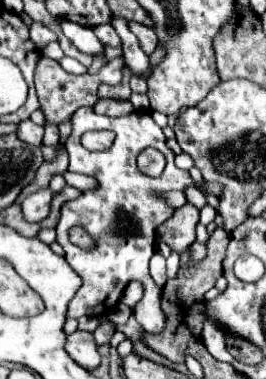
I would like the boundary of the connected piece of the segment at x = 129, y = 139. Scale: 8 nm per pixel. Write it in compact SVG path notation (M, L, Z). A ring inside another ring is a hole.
M79 108L73 114L73 132L65 142L65 150L69 154L69 172L79 172L93 176L99 182L97 190L83 192L77 200L71 200L63 204L61 218L57 224L57 242L65 250L67 262L77 270L83 284L77 290L75 298L69 304L69 318L81 318L81 316L99 316L115 308L119 302L125 286L131 280L137 280L143 284L143 297L139 308L134 309L134 317L141 324L145 332L157 334L161 332L165 318L161 312L161 288L155 284L149 274L149 258L155 252L155 232L157 226L167 220L173 210L165 206L155 192L159 190L171 190L177 188L181 192L187 190L187 186L199 186L189 172L179 170L175 166L175 154L165 144L163 130L153 122L149 112L131 112L121 118L109 118L99 116L93 112L93 108ZM89 130L113 130L117 134L115 144L109 150L103 152L89 152L81 146L81 136ZM153 146L161 150L167 158L167 166L159 178L145 176L137 168L137 156L143 148ZM71 226L83 226L87 232L97 240L97 248L83 250L69 242L67 230Z

